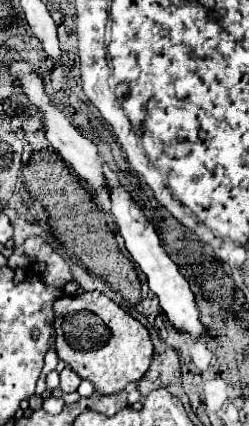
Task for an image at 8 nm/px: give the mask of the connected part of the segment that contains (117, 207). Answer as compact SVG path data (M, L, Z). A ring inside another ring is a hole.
M109 186L107 190L109 196L109 204L111 204L111 212L115 216L115 222L119 226L119 232L125 240L125 246L133 258L133 262L143 270L143 274L147 276L147 286L149 290L159 298L159 304L163 308L163 312L169 316L169 320L173 322L173 326L179 332L187 332L193 338L207 338L207 330L201 326L199 322L199 312L195 308L195 298L193 292L189 290L187 280L181 276L181 272L177 270L175 262L169 258L169 254L165 252L165 248L159 242L159 236L153 228L153 224L147 220L147 216L143 214L141 206L131 198L131 194L123 188L123 186Z

